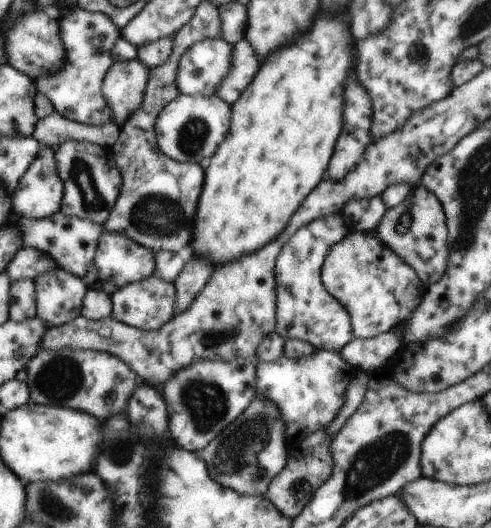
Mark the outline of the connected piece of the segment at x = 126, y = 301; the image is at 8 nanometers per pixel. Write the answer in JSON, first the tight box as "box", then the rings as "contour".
{"box":[111,277,175,330],"contour":[[[147,277],[143,280],[118,288],[112,295],[111,318],[141,330],[157,330],[173,317],[175,286],[163,282],[161,278]]]}

